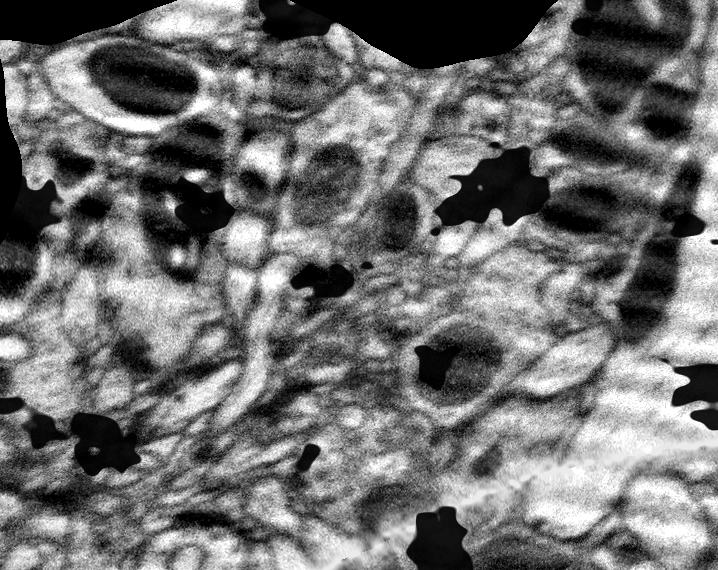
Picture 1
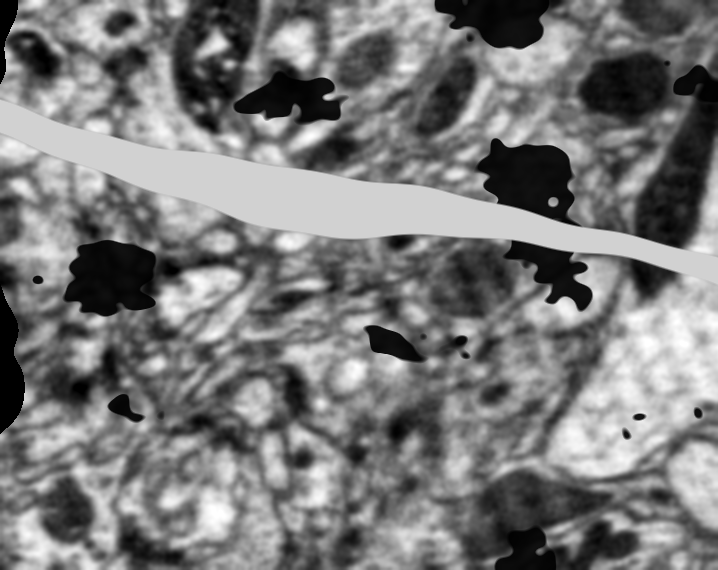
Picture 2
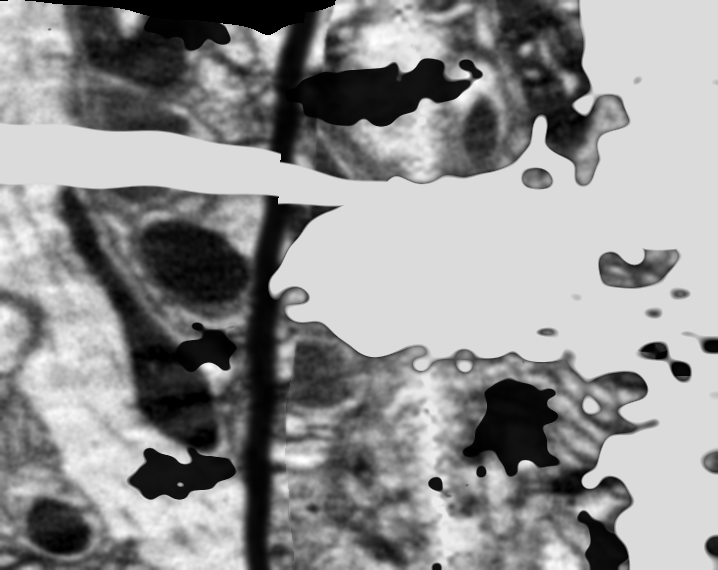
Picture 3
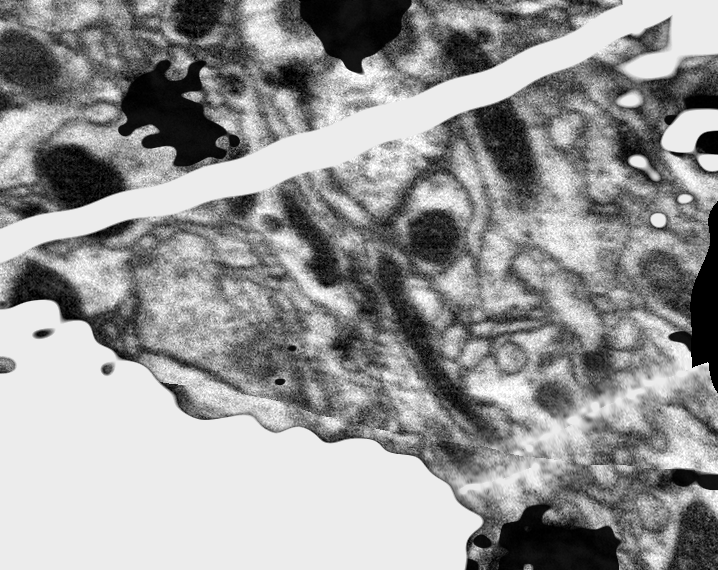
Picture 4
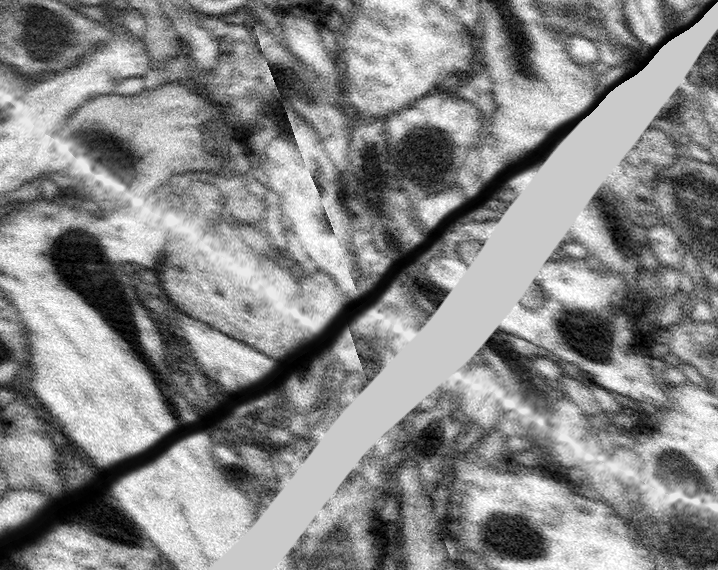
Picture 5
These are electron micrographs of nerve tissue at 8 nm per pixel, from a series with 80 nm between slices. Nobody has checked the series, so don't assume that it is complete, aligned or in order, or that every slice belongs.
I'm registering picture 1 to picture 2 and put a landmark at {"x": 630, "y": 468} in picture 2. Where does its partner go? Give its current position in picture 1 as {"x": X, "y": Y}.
{"x": 598, "y": 524}

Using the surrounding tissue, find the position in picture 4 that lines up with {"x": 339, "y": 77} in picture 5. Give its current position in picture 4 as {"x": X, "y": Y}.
{"x": 333, "y": 176}

